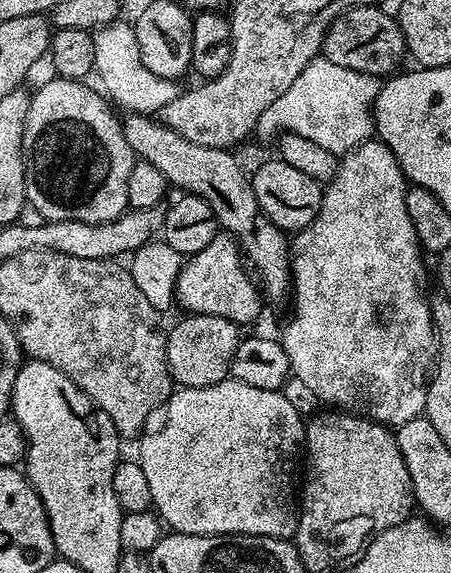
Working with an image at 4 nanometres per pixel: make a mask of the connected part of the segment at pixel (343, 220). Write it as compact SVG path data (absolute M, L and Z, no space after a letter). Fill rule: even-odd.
M370 138L364 144L357 145L351 152L340 157L337 173L328 181L321 198L321 209L313 221L300 229L291 240L291 305L293 313L285 324L285 333L279 336L281 344L287 350L289 367L292 375L313 396L326 400L326 405L334 409L363 416L376 424L400 426L418 419L425 411L425 392L431 373L431 361L434 359L434 333L430 301L421 293L421 284L417 281L417 271L421 268L423 249L415 234L415 226L411 226L411 218L407 218L407 202L405 190L407 181L405 172L399 166L395 154L380 139Z

